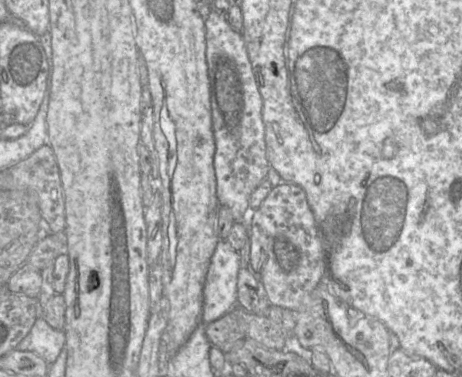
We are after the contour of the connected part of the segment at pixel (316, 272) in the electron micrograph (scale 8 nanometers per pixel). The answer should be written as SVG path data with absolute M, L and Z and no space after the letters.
M283 182L273 187L248 218L250 265L263 284L271 305L296 311L321 280L325 280L326 257L320 230L299 185Z

